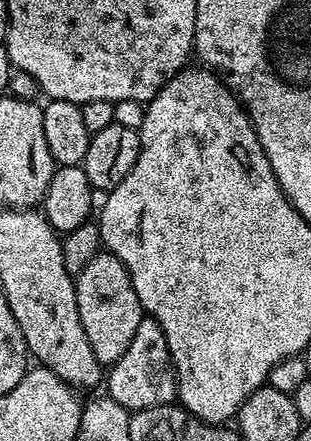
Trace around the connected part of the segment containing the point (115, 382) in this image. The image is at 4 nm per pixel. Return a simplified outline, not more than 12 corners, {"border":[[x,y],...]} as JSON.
{"border":[[138,322],[107,369],[107,399],[129,413],[177,399],[158,322]]}

